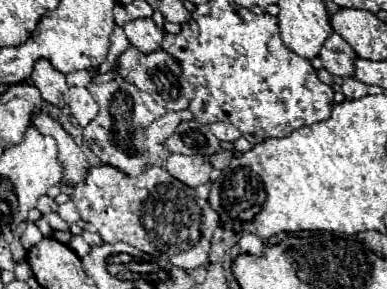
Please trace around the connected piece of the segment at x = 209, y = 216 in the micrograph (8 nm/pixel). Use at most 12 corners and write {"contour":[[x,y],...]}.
{"contour":[[162,166],[90,168],[70,194],[102,242],[184,270],[220,218]]}

